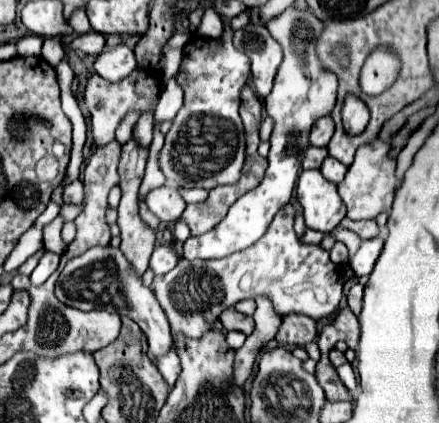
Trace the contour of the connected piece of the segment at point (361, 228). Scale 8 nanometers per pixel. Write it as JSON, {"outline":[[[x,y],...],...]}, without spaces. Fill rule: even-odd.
{"outline":[[[343,219],[341,227],[355,231],[361,239],[373,239],[379,235],[379,227],[375,221],[351,221],[351,219]]]}

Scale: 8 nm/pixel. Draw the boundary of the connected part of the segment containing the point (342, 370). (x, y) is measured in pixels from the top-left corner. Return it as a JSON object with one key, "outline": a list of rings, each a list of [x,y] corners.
{"outline":[[[343,363],[343,365],[339,365],[339,367],[337,367],[337,373],[339,373],[341,381],[347,385],[347,389],[349,389],[349,391],[355,391],[355,389],[357,389],[355,373],[353,373],[353,369],[351,369],[351,365],[349,365],[349,363]]]}

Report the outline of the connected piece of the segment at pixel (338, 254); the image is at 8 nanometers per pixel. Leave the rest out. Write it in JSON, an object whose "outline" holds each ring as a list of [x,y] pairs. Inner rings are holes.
{"outline":[[[335,243],[335,247],[331,249],[331,261],[335,265],[345,265],[347,263],[347,247],[343,243]]]}

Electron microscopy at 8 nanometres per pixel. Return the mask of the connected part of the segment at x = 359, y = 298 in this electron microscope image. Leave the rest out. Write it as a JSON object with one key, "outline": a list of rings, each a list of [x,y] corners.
{"outline":[[[355,283],[347,295],[347,301],[349,301],[349,307],[351,311],[359,317],[361,313],[361,303],[363,303],[363,285],[361,283]]]}

